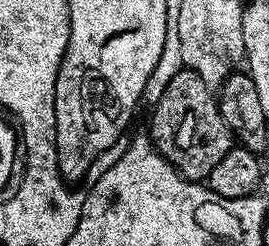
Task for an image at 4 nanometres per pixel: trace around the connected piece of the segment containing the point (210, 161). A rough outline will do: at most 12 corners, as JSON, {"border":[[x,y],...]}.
{"border":[[179,68],[148,136],[190,181],[236,145],[211,86]]}

